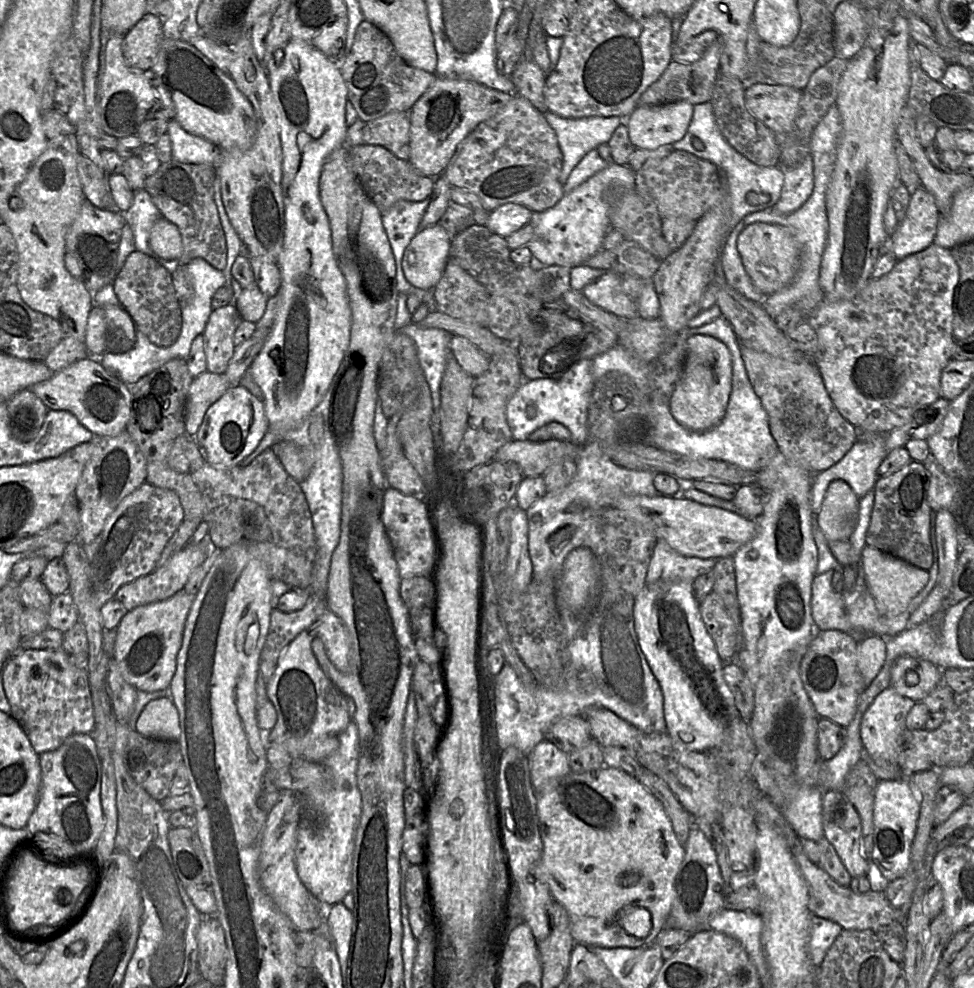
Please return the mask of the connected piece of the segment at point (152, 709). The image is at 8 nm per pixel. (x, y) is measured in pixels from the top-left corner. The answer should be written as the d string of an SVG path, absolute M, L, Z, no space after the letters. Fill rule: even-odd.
M170 697L150 701L140 714L136 730L141 735L167 741L178 741L181 735L177 707Z

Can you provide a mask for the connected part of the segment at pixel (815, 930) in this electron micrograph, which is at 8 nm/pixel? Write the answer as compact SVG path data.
M813 916L808 950L811 961L817 970L821 966L827 951L842 931L843 928L839 924Z

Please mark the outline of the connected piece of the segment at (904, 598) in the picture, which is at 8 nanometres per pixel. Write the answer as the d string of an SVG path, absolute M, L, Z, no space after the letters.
M866 545L861 551L861 566L867 588L880 614L894 617L903 613L911 600L927 585L929 572L900 558Z

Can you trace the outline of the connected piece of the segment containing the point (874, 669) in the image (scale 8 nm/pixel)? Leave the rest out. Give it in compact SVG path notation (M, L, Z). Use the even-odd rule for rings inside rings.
M866 635L857 645L857 664L865 685L870 685L886 658L886 638Z

